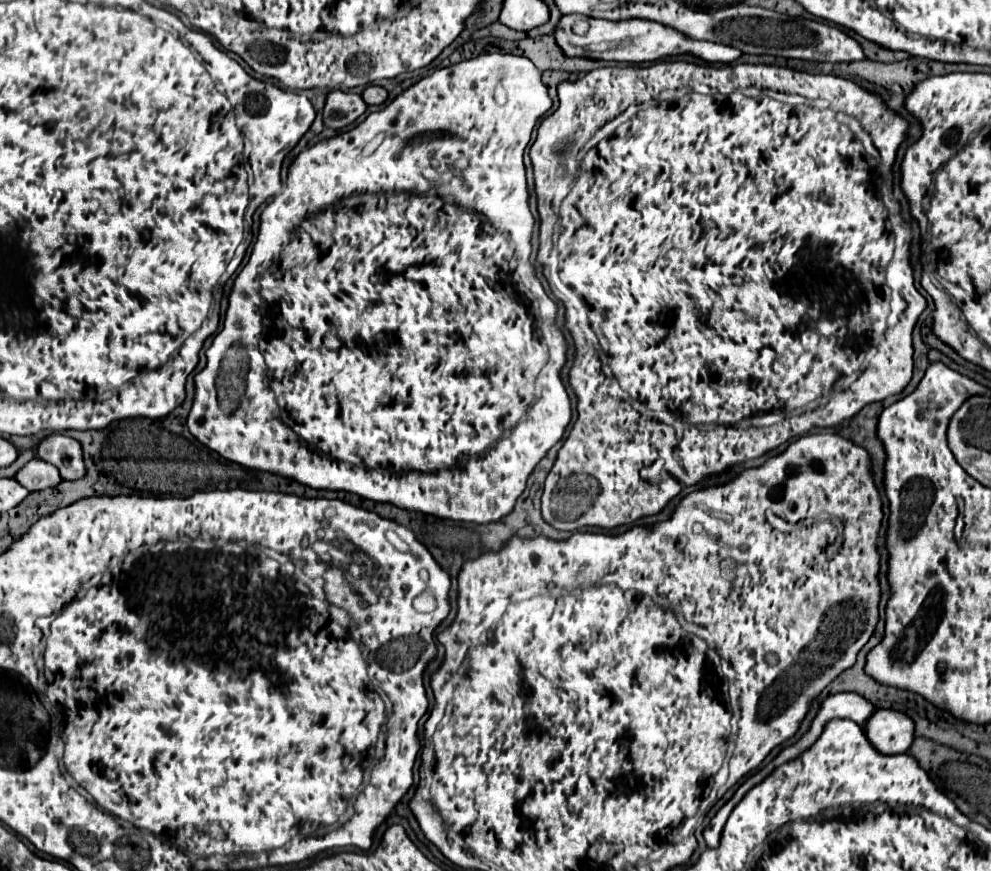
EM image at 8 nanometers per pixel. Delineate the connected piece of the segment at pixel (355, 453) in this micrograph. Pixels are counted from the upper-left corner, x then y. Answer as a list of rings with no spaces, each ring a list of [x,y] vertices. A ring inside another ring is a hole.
[[[497,52],[497,54],[481,54],[481,56],[477,56],[477,58],[471,58],[471,60],[463,60],[463,62],[459,62],[459,64],[453,64],[453,66],[447,66],[447,68],[441,68],[441,70],[437,70],[437,72],[433,72],[431,76],[427,76],[427,78],[423,78],[423,80],[419,80],[417,84],[413,84],[411,88],[407,88],[405,92],[401,92],[389,106],[385,106],[383,110],[377,110],[377,112],[371,112],[361,124],[357,124],[353,130],[349,130],[349,132],[341,132],[341,134],[337,134],[337,136],[333,136],[333,138],[327,138],[327,140],[321,140],[321,142],[317,142],[315,146],[311,146],[311,148],[305,148],[295,160],[293,160],[293,164],[291,164],[291,168],[289,168],[289,176],[287,176],[287,184],[285,184],[285,190],[263,210],[263,214],[261,214],[261,228],[259,228],[259,234],[257,234],[257,242],[255,242],[255,246],[253,246],[253,252],[251,252],[251,258],[249,258],[249,262],[247,262],[247,266],[239,272],[239,276],[235,278],[235,282],[233,282],[233,288],[231,288],[231,294],[229,294],[229,308],[227,308],[227,312],[225,312],[225,322],[223,322],[223,330],[213,338],[213,344],[211,344],[211,348],[205,352],[207,354],[207,366],[199,372],[199,374],[195,374],[195,400],[193,400],[193,406],[191,406],[191,412],[189,412],[189,416],[187,416],[187,428],[189,428],[189,432],[203,444],[203,446],[207,446],[209,450],[213,450],[213,452],[217,452],[221,458],[225,458],[225,460],[229,460],[229,462],[235,462],[235,464],[239,464],[239,466],[243,466],[243,468],[249,468],[249,470],[257,470],[257,472],[269,472],[269,474],[279,474],[279,476],[283,476],[283,478],[289,478],[289,480],[295,480],[295,482],[299,482],[299,484],[305,484],[305,486],[309,486],[309,488],[315,488],[315,490],[335,490],[335,492],[339,492],[339,490],[343,490],[343,492],[351,492],[351,494],[357,494],[357,496],[361,496],[361,498],[367,498],[367,500],[373,500],[373,502],[389,502],[389,504],[393,504],[393,506],[397,506],[397,508],[403,508],[403,510],[409,510],[409,512],[421,512],[421,514],[427,514],[427,516],[435,516],[435,518],[443,518],[443,520],[455,520],[455,522],[475,522],[475,524],[489,524],[489,522],[499,522],[503,516],[507,516],[511,510],[513,510],[513,506],[515,506],[515,502],[517,502],[517,498],[523,494],[523,490],[525,490],[525,484],[527,484],[527,478],[529,478],[529,474],[533,472],[533,468],[539,464],[539,460],[563,438],[563,434],[565,434],[565,428],[569,426],[569,422],[571,422],[571,400],[569,400],[569,394],[567,394],[567,390],[565,390],[565,386],[563,386],[563,382],[561,382],[561,368],[563,368],[563,364],[565,364],[565,354],[567,354],[567,342],[565,342],[565,338],[563,338],[563,334],[561,334],[561,330],[555,326],[555,322],[557,322],[557,304],[545,294],[545,290],[543,290],[543,286],[541,286],[541,282],[539,282],[539,278],[537,278],[537,274],[535,274],[535,268],[533,268],[533,264],[529,262],[529,256],[531,256],[531,236],[533,236],[533,224],[535,224],[535,218],[533,218],[533,214],[531,214],[531,208],[529,208],[529,190],[527,190],[527,176],[525,176],[525,164],[523,164],[523,154],[525,154],[525,148],[527,148],[527,144],[529,144],[529,140],[531,140],[531,132],[533,132],[533,128],[535,128],[535,124],[537,124],[537,120],[545,114],[545,112],[549,112],[551,110],[551,106],[553,106],[553,100],[549,98],[549,92],[547,92],[547,88],[543,86],[543,82],[541,82],[541,70],[531,62],[531,60],[527,60],[525,56],[515,56],[515,54],[501,54],[501,52]],[[497,84],[501,84],[505,90],[507,90],[507,102],[503,104],[503,106],[499,106],[499,104],[495,104],[495,98],[493,98],[493,92],[495,92],[495,88],[497,88]],[[373,138],[383,138],[383,142],[373,150],[373,152],[367,152],[367,146],[371,144],[371,140]],[[435,158],[439,158],[439,164],[443,164],[449,172],[451,172],[451,176],[449,176],[449,180],[447,182],[435,182],[435,180],[427,180],[425,176],[423,176],[423,168],[427,168],[427,164],[431,164]],[[379,190],[417,190],[417,192],[379,192]],[[503,240],[507,240],[507,246],[499,246],[499,242],[503,242]],[[263,324],[265,324],[265,342],[267,342],[267,346],[265,346],[265,350],[267,350],[267,366],[263,366],[263,354],[259,352],[259,348],[255,346],[255,342],[259,342],[259,334],[263,334]],[[537,376],[539,376],[539,398],[537,398],[537,394],[535,394],[535,380],[537,380]],[[275,400],[277,400],[277,406],[279,406],[279,412],[281,412],[281,420],[311,448],[311,450],[307,450],[307,446],[303,446],[303,442],[299,442],[299,438],[295,438],[295,434],[291,434],[291,430],[287,430],[287,426],[283,426],[283,422],[279,422],[279,414],[275,414]]]

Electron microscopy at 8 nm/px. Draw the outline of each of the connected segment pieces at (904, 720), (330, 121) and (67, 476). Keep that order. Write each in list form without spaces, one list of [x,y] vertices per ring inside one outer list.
[[[875,710],[863,732],[879,754],[905,754],[913,742],[913,720],[897,710]]]
[[[333,90],[327,94],[327,100],[325,100],[323,122],[327,128],[343,130],[349,124],[353,124],[365,110],[367,110],[367,104],[359,94]]]
[[[53,434],[51,438],[43,438],[37,448],[35,456],[53,464],[63,480],[77,480],[85,474],[85,462],[81,444],[69,436]]]

